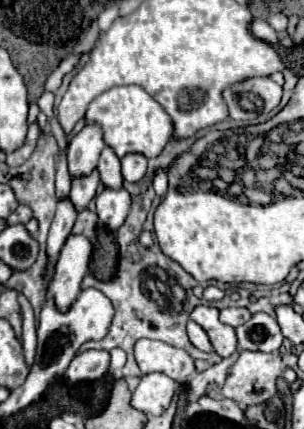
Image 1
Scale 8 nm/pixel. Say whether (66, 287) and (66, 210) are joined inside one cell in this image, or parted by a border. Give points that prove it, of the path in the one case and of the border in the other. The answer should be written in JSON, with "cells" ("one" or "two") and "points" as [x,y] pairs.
{"cells":"two","points":[[51,267],[55,265],[58,255],[64,243],[66,243],[66,239],[71,234]]}

